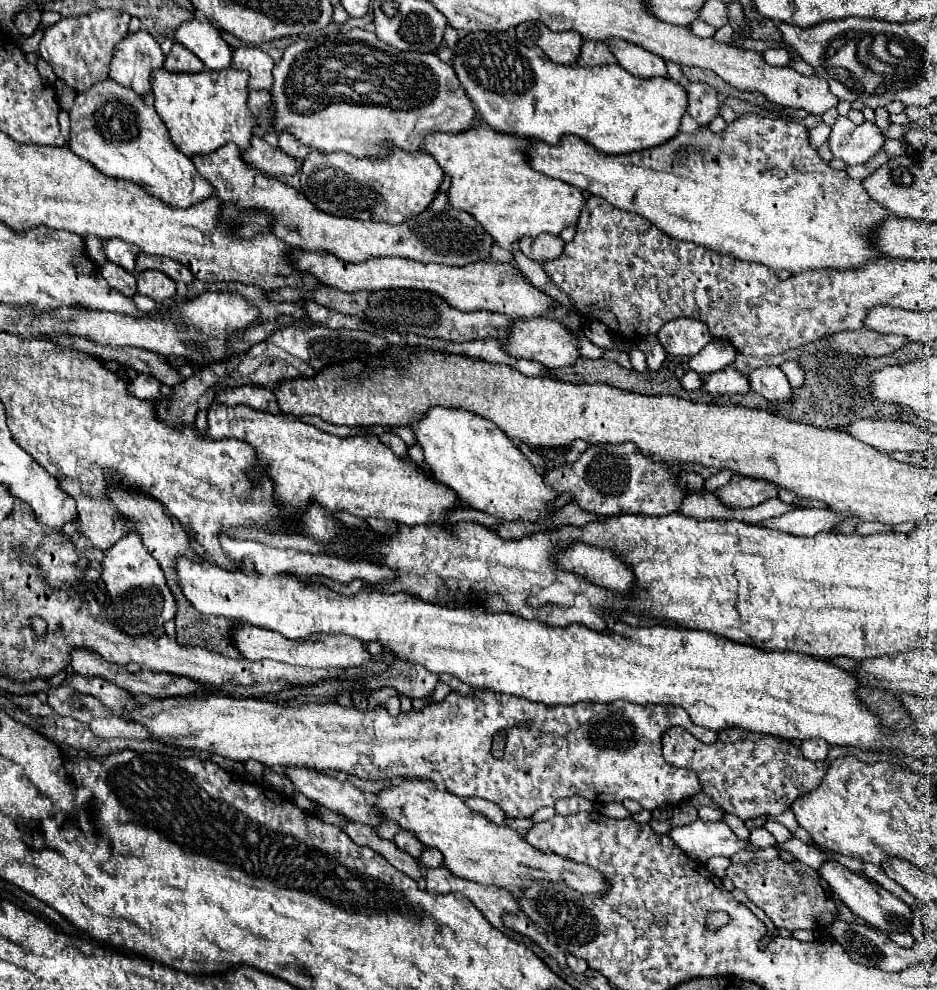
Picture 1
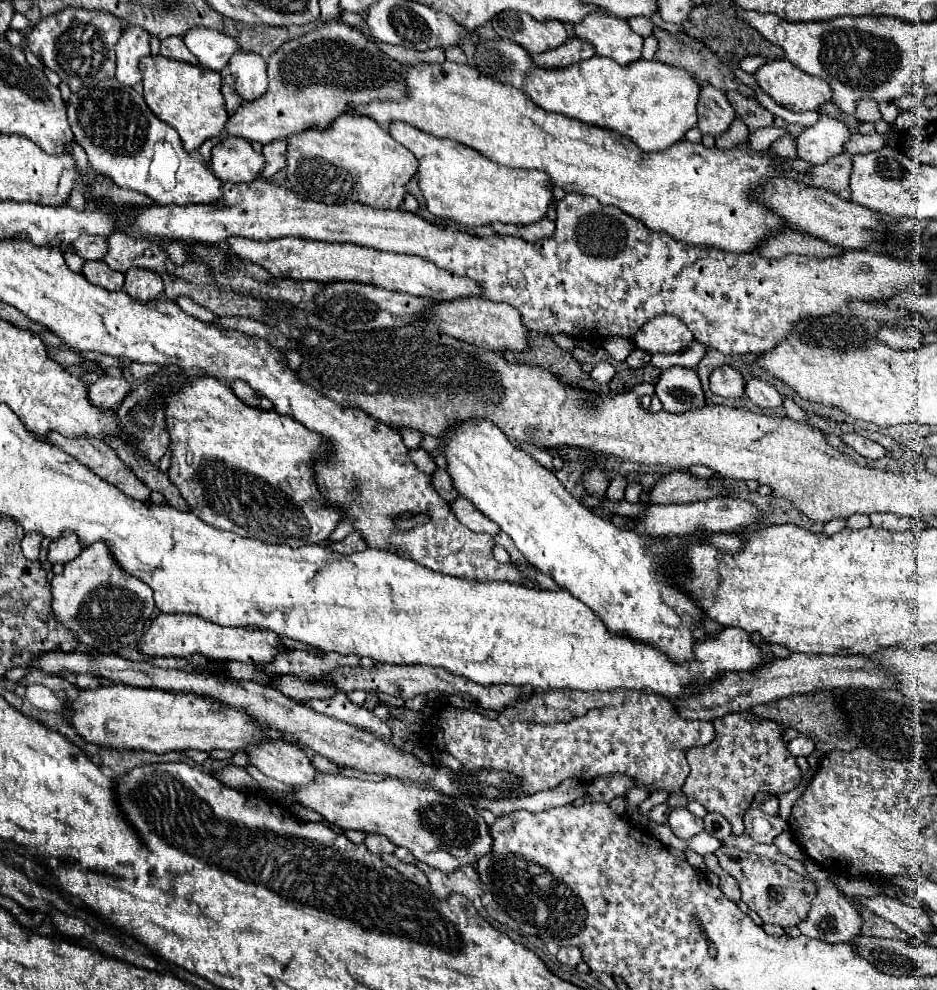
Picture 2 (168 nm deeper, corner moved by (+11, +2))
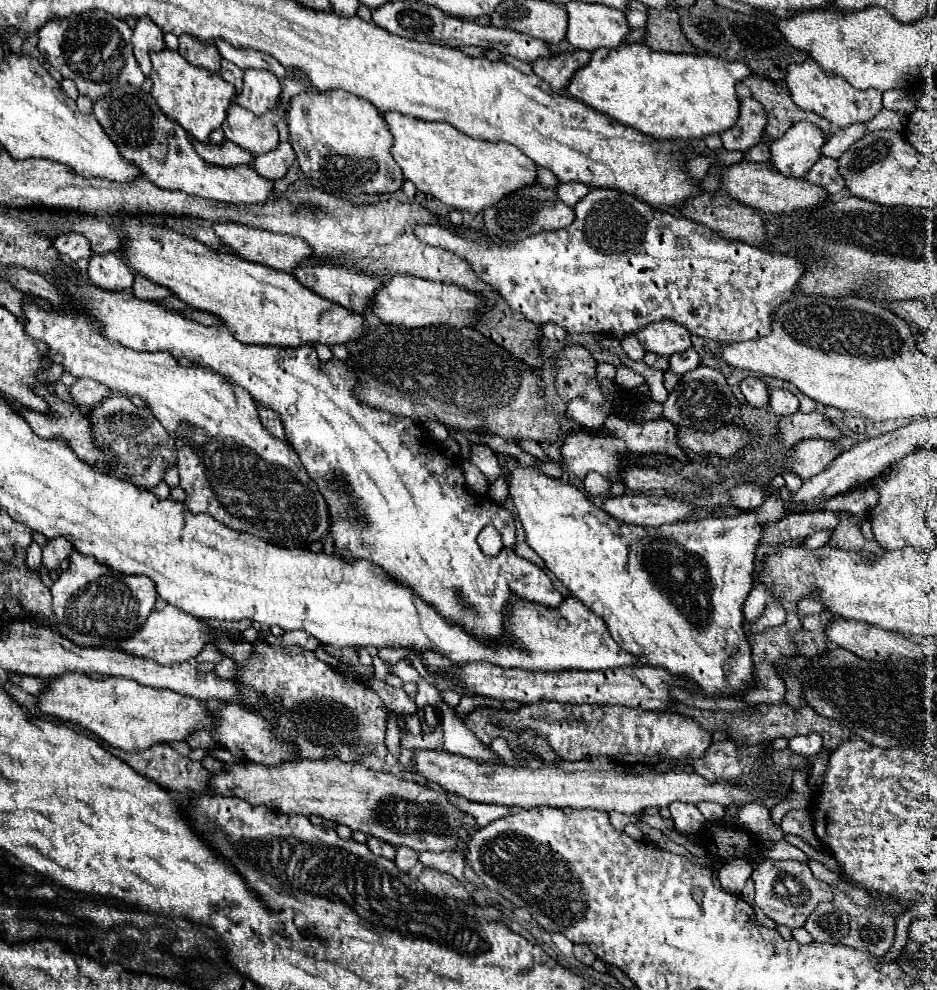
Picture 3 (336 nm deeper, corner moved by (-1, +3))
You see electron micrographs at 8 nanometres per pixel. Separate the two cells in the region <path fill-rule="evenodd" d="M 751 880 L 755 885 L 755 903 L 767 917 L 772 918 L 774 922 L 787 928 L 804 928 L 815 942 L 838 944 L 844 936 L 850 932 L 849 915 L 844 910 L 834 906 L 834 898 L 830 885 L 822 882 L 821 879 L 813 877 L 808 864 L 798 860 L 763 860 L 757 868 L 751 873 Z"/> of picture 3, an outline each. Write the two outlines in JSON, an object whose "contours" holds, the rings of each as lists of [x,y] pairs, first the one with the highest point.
{"contours":[[[[763,860],[751,873],[755,885],[755,903],[767,917],[787,928],[801,928],[807,916],[820,903],[832,903],[830,885],[813,877],[808,864],[798,860]]],[[[820,903],[803,925],[815,942],[838,944],[850,932],[849,915],[833,903]]]]}

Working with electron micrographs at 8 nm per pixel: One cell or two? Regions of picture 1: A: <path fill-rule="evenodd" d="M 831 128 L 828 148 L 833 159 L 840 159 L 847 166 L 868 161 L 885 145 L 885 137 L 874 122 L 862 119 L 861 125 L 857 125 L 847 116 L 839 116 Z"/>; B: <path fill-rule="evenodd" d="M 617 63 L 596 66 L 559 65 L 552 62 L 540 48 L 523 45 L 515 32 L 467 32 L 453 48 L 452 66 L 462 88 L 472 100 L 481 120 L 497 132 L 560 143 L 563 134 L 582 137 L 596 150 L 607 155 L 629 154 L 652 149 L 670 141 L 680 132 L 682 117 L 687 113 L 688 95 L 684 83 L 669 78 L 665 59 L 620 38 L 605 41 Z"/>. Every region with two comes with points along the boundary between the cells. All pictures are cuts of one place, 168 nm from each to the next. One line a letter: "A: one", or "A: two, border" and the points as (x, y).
A: one
B: two, border (617, 63), (635, 76), (643, 78), (652, 76), (668, 77)

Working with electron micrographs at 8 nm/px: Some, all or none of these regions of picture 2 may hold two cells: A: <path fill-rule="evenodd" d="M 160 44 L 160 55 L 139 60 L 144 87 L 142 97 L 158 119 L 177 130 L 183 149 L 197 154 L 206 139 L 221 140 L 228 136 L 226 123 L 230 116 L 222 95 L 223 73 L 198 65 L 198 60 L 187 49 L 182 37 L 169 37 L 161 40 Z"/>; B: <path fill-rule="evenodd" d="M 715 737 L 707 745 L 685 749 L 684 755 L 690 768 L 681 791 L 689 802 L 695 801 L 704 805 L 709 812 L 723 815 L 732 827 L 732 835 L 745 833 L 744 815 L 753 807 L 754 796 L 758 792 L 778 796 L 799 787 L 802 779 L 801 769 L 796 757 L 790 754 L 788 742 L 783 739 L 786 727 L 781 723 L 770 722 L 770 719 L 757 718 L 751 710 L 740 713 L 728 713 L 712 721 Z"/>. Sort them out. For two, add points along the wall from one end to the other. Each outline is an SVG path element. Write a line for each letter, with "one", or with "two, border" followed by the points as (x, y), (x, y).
A: two, border (160, 53), (168, 58), (197, 64)
B: one

